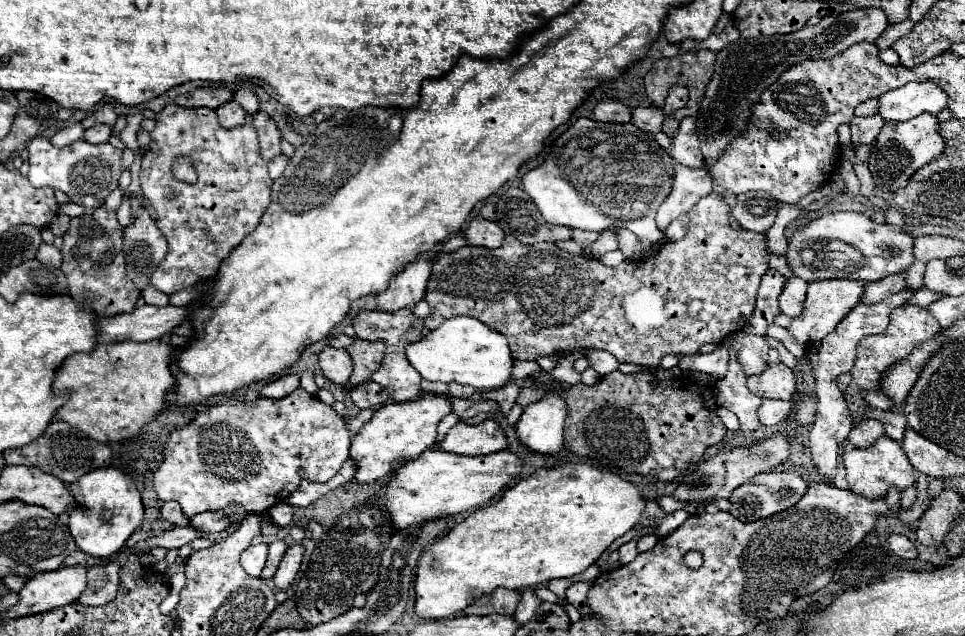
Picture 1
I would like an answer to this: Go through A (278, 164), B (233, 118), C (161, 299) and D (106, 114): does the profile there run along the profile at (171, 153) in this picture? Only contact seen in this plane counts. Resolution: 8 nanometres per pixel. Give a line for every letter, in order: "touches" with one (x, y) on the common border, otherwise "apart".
A: touches (268, 171)
B: touches (223, 125)
C: touches (159, 290)
D: apart

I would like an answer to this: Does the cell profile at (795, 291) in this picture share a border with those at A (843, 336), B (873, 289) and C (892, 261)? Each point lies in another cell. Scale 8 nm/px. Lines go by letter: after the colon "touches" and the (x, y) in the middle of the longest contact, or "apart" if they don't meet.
A: apart
B: apart
C: touches (800, 277)

